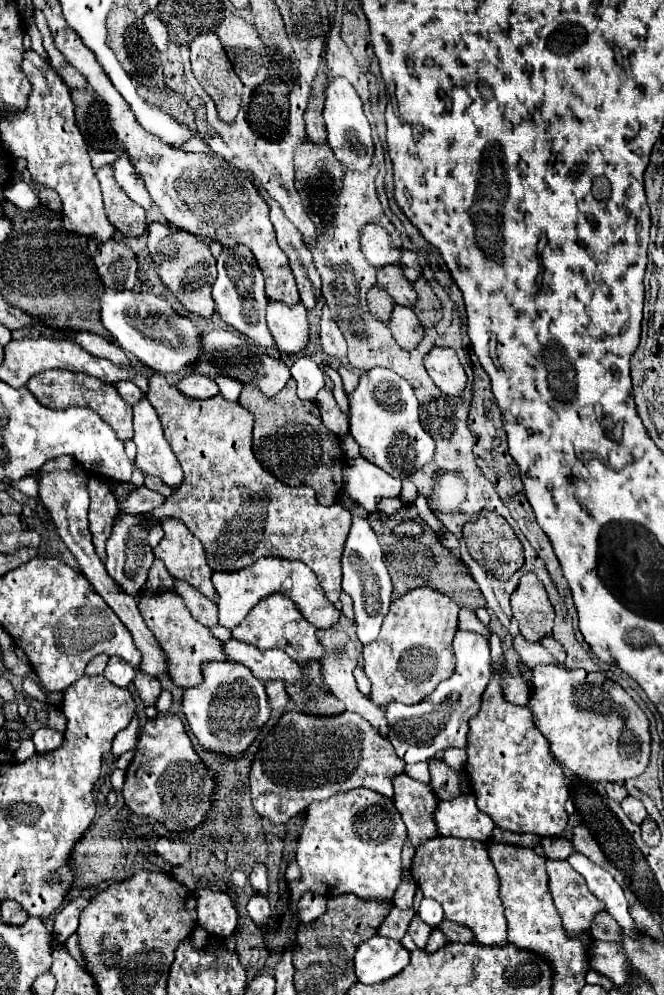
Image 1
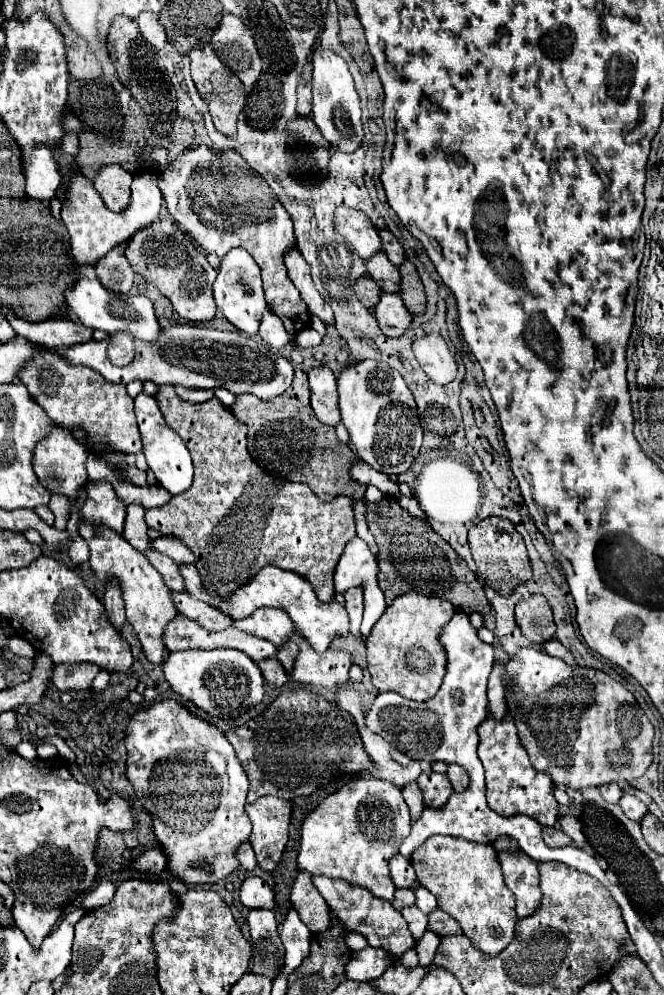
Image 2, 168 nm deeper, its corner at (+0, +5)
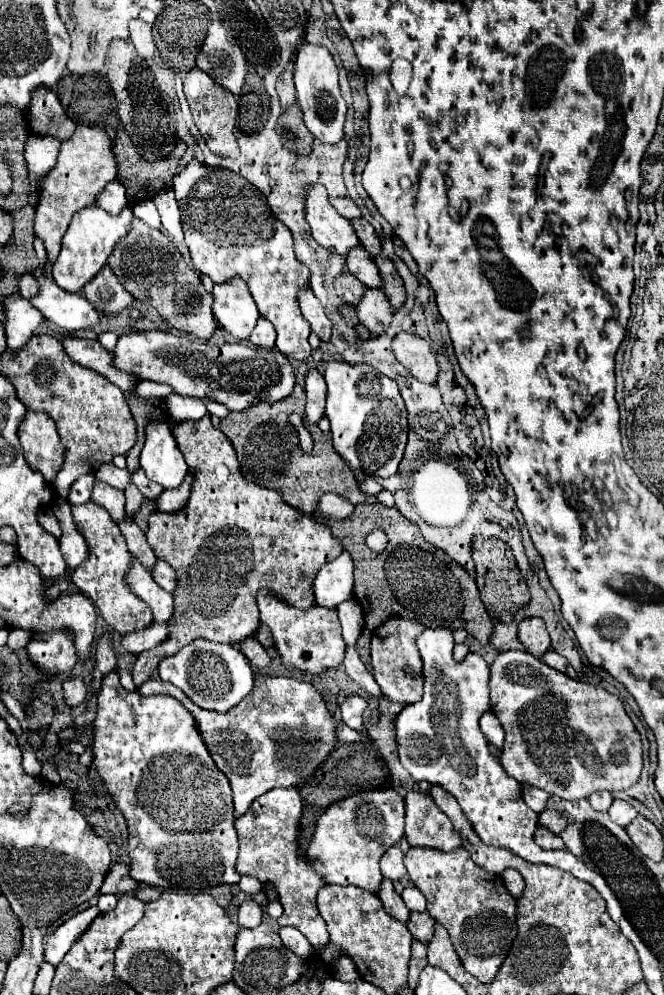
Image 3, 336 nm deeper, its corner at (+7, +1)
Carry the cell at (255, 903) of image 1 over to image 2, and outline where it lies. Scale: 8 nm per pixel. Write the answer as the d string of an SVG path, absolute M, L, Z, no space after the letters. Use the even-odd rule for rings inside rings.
M252 909L246 921L252 935L252 971L274 979L284 959L274 911Z

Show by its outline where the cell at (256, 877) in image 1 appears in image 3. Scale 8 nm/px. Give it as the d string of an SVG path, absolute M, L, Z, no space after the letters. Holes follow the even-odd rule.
M245 901L239 907L239 925L241 927L257 927L261 923L263 909L255 901Z

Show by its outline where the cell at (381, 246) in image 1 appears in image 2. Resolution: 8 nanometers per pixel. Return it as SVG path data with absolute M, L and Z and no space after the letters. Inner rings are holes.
M338 207L334 215L334 223L336 223L338 233L354 247L354 251L364 261L376 255L376 251L382 251L378 229L362 211Z

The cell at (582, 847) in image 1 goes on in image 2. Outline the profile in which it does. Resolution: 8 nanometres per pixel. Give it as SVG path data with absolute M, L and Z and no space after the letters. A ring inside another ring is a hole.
M564 815L560 819L560 827L574 841L576 847L584 847L586 845L586 839L584 839L584 833L582 833L582 825L580 825L580 821L574 815Z

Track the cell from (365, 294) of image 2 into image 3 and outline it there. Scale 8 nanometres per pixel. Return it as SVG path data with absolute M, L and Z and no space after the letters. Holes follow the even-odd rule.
M343 271L337 279L335 279L335 291L339 295L341 301L349 303L349 305L357 305L361 301L361 295L365 293L365 287L361 285L361 281L357 277L353 277L349 271Z

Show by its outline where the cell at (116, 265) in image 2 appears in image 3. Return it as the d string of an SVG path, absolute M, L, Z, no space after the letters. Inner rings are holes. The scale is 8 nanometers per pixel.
M107 265L83 287L81 293L103 315L121 313L135 301L133 295L129 295L129 291L121 287L117 275Z

